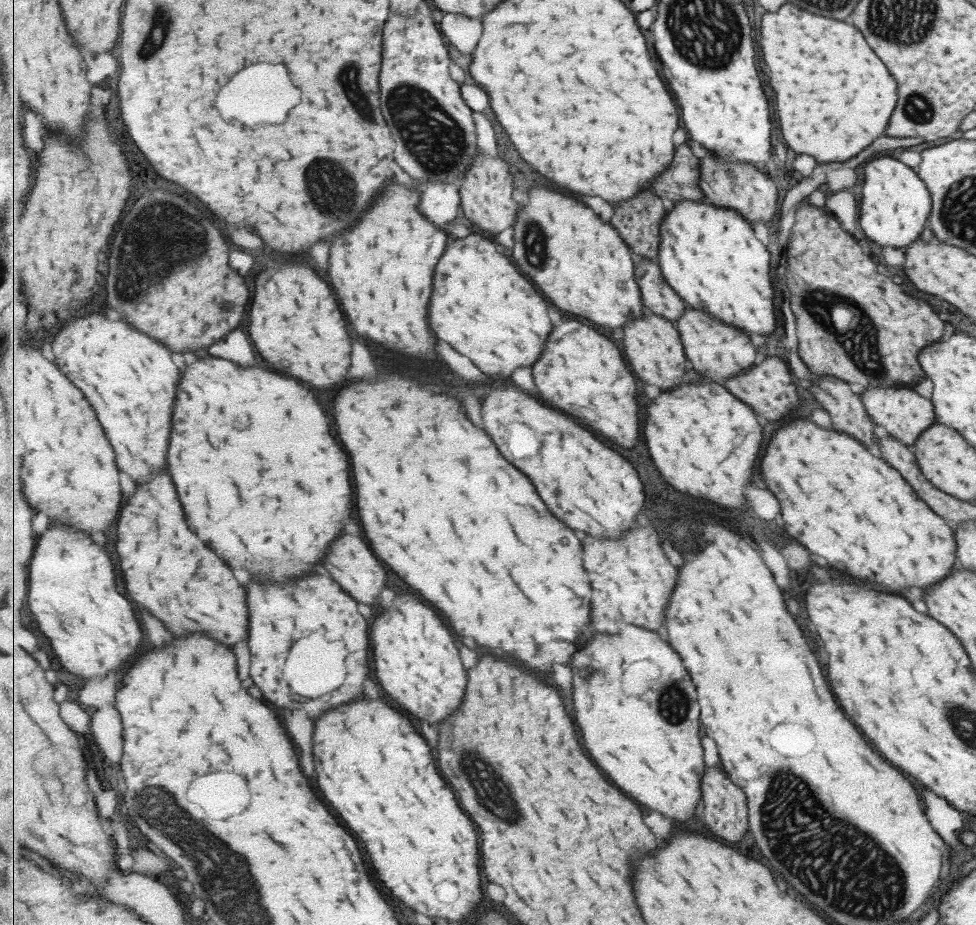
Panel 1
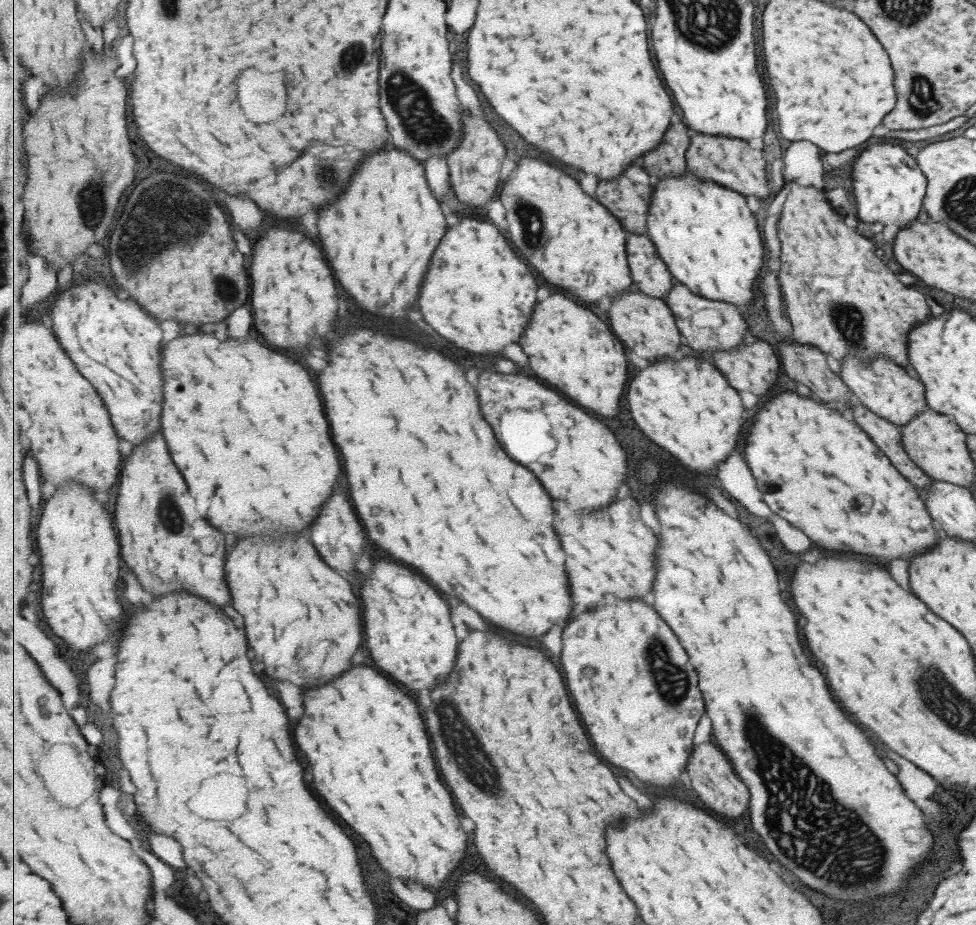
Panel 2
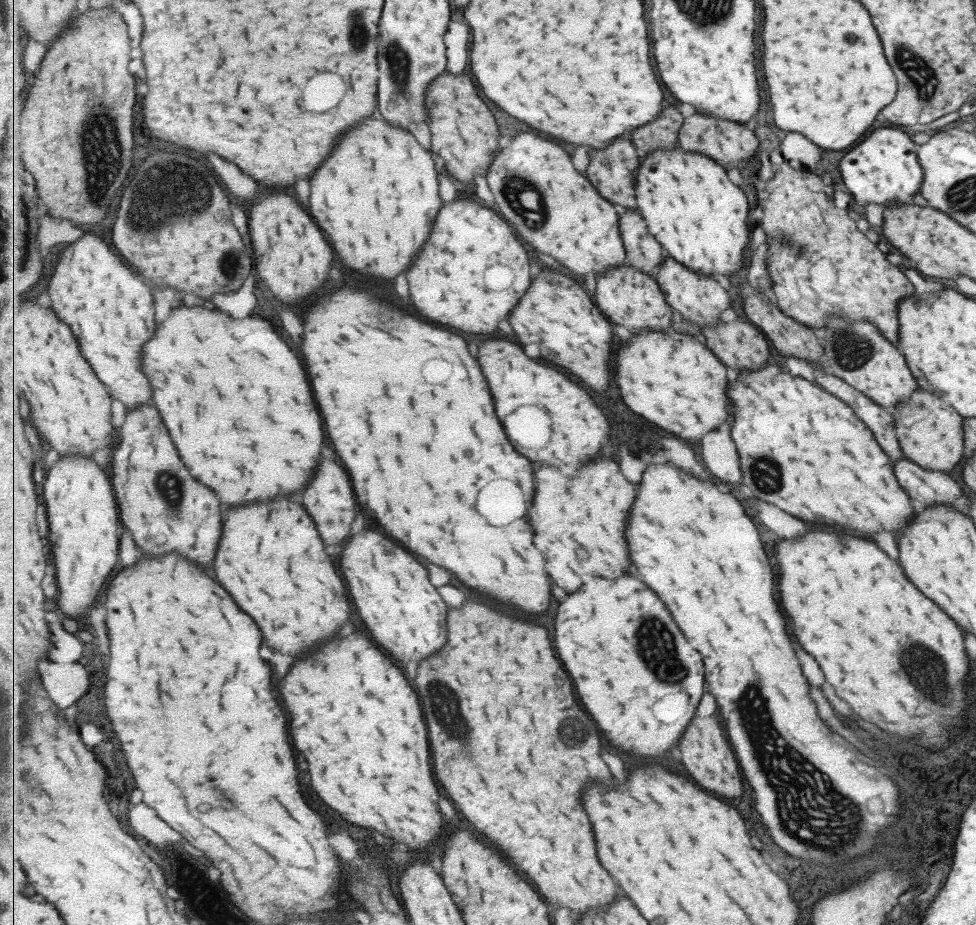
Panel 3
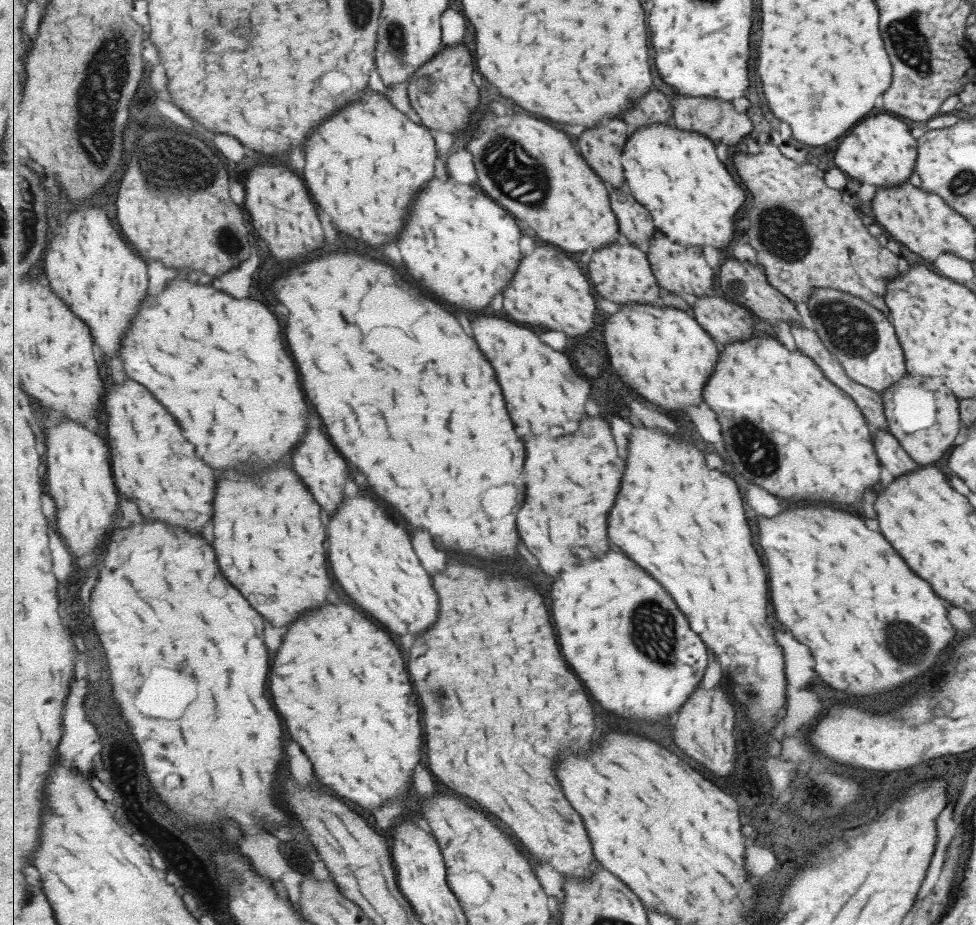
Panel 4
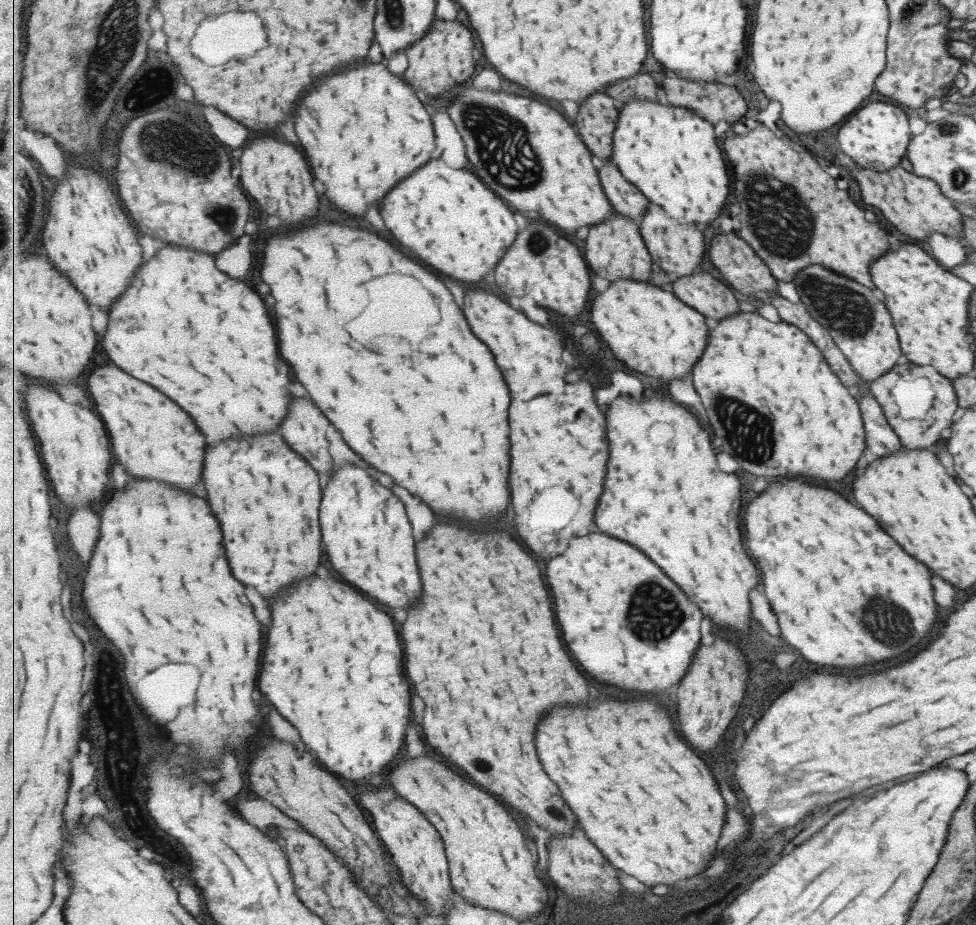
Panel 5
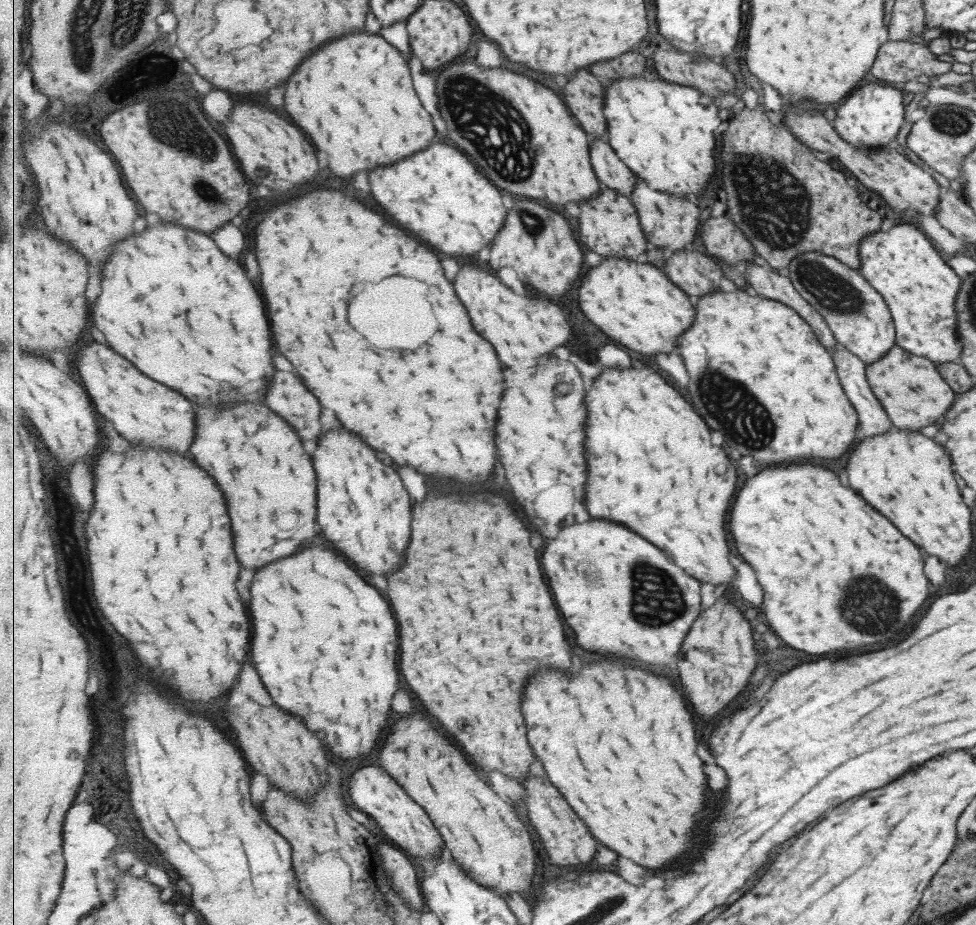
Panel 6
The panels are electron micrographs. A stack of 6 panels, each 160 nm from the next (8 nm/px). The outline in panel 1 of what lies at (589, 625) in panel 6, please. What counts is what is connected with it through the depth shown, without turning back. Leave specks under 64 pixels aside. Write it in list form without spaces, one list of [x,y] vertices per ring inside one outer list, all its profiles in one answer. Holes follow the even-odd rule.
[[[621,624],[621,632],[615,636],[597,634],[587,642],[585,650],[575,656],[573,662],[573,684],[575,684],[575,717],[581,728],[587,749],[595,756],[595,761],[619,787],[631,797],[639,800],[645,808],[659,811],[671,818],[677,826],[689,822],[699,806],[703,796],[701,780],[705,774],[705,752],[701,744],[701,704],[691,675],[683,666],[681,656],[665,642],[659,634],[633,624]],[[639,662],[653,662],[657,668],[645,668],[653,676],[651,680],[641,682],[641,690],[631,682],[635,676],[629,676],[629,666]]]

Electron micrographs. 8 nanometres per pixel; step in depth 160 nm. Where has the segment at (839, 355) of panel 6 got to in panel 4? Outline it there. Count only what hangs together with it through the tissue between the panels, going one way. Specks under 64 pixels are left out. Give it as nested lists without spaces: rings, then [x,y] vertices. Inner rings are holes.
[[[873,428],[871,436],[875,456],[891,478],[898,478],[902,474],[911,473],[917,469],[916,462],[909,458],[897,440],[887,430]]]

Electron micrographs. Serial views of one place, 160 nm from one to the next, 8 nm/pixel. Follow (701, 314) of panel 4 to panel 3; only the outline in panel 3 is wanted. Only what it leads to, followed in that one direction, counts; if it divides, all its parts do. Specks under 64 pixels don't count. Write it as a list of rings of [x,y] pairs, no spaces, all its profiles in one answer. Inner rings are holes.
[[[737,320],[703,328],[706,345],[737,372],[762,368],[771,358],[769,338],[755,324]]]

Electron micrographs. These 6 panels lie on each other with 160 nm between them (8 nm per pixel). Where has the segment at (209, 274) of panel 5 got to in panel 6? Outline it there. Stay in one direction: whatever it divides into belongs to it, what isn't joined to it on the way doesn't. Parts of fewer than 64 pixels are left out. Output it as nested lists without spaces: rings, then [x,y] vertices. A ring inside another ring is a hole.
[[[161,224],[157,228],[149,228],[143,234],[137,234],[133,240],[120,242],[116,244],[114,252],[111,252],[108,258],[107,266],[101,271],[101,286],[103,286],[103,294],[101,298],[97,298],[92,307],[93,322],[97,324],[105,336],[107,342],[111,344],[111,348],[130,360],[137,368],[147,372],[147,376],[151,376],[153,380],[165,382],[169,388],[175,388],[177,392],[183,392],[183,396],[187,396],[191,402],[197,404],[215,404],[215,398],[237,398],[237,402],[219,402],[219,404],[243,404],[243,402],[265,402],[267,398],[267,390],[271,386],[273,374],[275,374],[275,364],[273,364],[273,336],[271,336],[271,326],[269,326],[269,318],[265,312],[265,304],[257,292],[257,288],[253,286],[253,282],[247,278],[245,268],[231,260],[227,254],[223,254],[217,244],[213,242],[213,238],[205,232],[199,232],[191,228],[183,228],[183,226],[175,226],[175,224]]]

